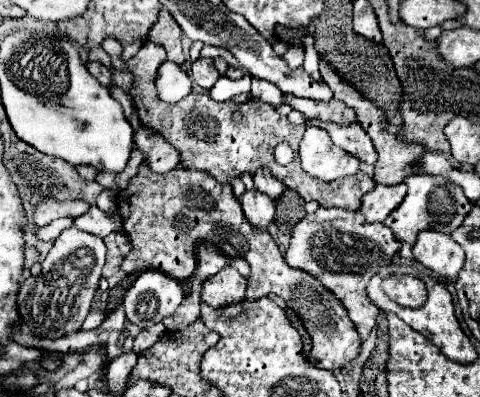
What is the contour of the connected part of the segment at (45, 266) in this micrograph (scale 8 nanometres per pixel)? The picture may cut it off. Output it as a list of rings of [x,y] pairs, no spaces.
[[[78,228],[64,230],[42,262],[40,278],[30,276],[20,286],[18,310],[22,322],[32,330],[34,336],[56,340],[64,334],[76,332],[86,320],[106,258],[106,246],[102,244],[102,238],[90,236],[88,242],[90,244],[86,244],[86,232]]]

